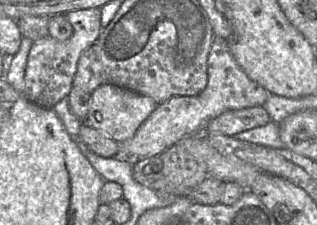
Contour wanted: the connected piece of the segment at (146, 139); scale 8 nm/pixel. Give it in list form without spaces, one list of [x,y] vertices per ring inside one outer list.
[[[215,36],[207,59],[207,85],[196,96],[173,96],[159,103],[150,116],[140,125],[134,136],[120,143],[120,155],[131,160],[160,155],[163,151],[185,137],[204,134],[206,126],[227,110],[262,106],[270,92],[251,80],[238,66],[226,41]]]

